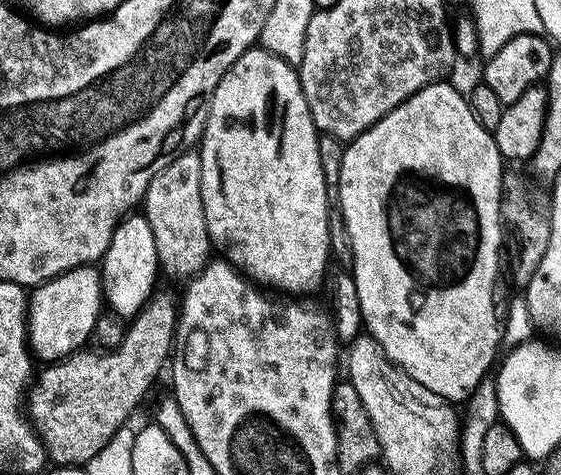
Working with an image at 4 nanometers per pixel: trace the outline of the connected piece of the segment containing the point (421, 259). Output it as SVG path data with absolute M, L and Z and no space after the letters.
M450 81L435 82L421 88L409 100L405 100L393 112L389 112L377 124L346 143L341 160L339 210L343 213L343 226L347 229L347 238L351 241L351 265L355 277L357 295L360 301L362 325L371 339L383 350L383 355L393 364L397 364L417 380L417 384L428 395L448 403L466 403L488 377L487 369L494 367L495 353L501 347L501 314L495 311L495 281L501 270L501 251L505 246L503 220L499 217L499 201L503 191L503 171L505 159L495 143L495 135L490 130L481 128L473 116L471 103L450 86Z

